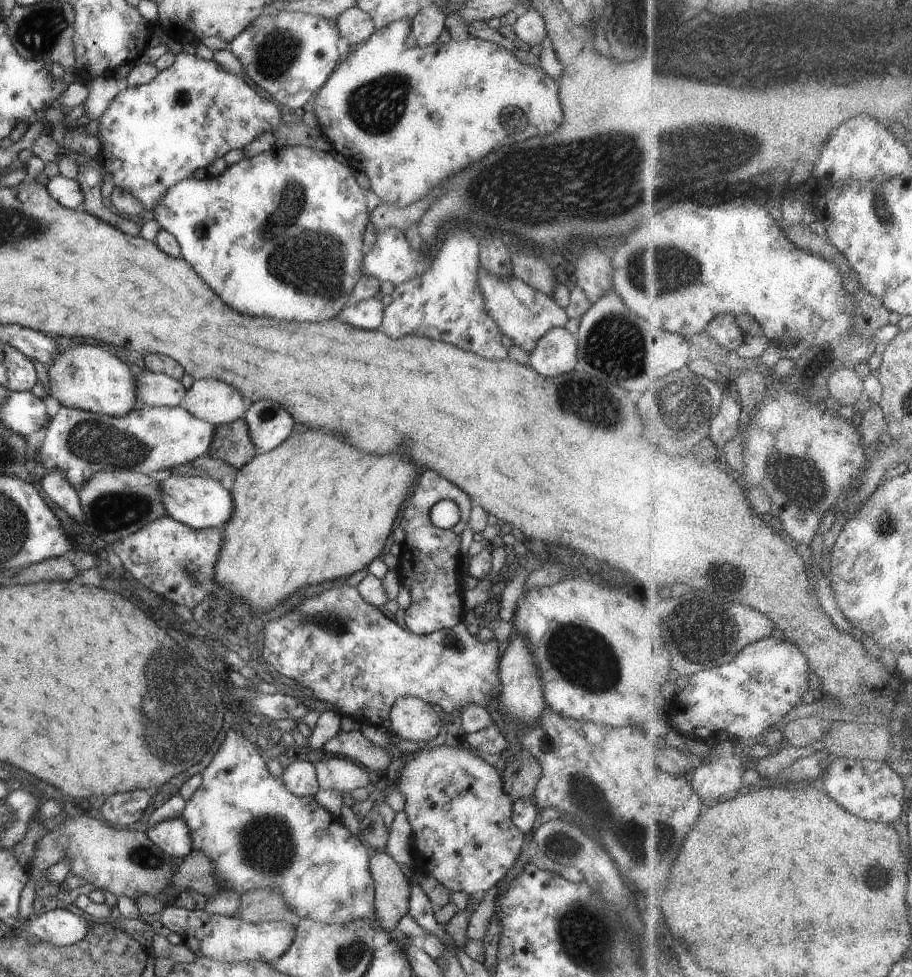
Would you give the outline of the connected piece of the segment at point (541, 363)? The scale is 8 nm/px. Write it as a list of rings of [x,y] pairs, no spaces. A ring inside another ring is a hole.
[[[565,327],[547,330],[528,352],[528,365],[537,374],[554,377],[577,368],[575,336]]]

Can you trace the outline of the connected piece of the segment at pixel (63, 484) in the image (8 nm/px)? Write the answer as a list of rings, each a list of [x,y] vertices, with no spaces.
[[[57,469],[46,470],[40,477],[43,494],[57,504],[79,524],[84,525],[82,506],[79,504],[76,488],[66,479],[66,476]]]

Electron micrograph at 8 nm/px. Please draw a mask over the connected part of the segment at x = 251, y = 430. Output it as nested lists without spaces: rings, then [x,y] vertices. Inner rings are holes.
[[[269,400],[248,403],[245,412],[243,412],[243,418],[251,442],[258,452],[267,452],[278,447],[290,435],[291,428],[293,428],[293,420],[285,412],[285,408],[281,408],[279,404],[269,404]]]

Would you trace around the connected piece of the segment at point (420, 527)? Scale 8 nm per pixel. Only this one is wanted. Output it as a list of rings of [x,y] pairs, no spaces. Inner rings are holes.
[[[423,470],[415,478],[408,495],[401,501],[397,526],[404,530],[404,541],[396,562],[398,582],[408,591],[408,603],[404,610],[403,620],[407,631],[414,635],[426,635],[442,628],[451,628],[459,623],[464,614],[461,601],[463,588],[469,581],[460,576],[458,567],[460,533],[468,524],[468,514],[473,503],[465,493],[441,478],[433,470]],[[441,499],[455,502],[460,510],[459,522],[451,528],[440,529],[429,520],[430,508]]]

